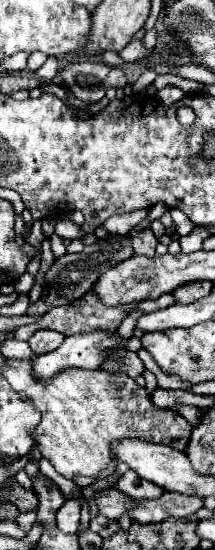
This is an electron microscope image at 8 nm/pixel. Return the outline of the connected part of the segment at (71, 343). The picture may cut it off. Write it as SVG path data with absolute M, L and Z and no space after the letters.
M102 331L66 337L58 349L44 355L34 355L30 359L32 373L36 375L38 383L48 383L56 375L72 367L96 369L104 359L104 351L120 347L120 341L124 343L124 339L120 339L118 333L104 335Z

